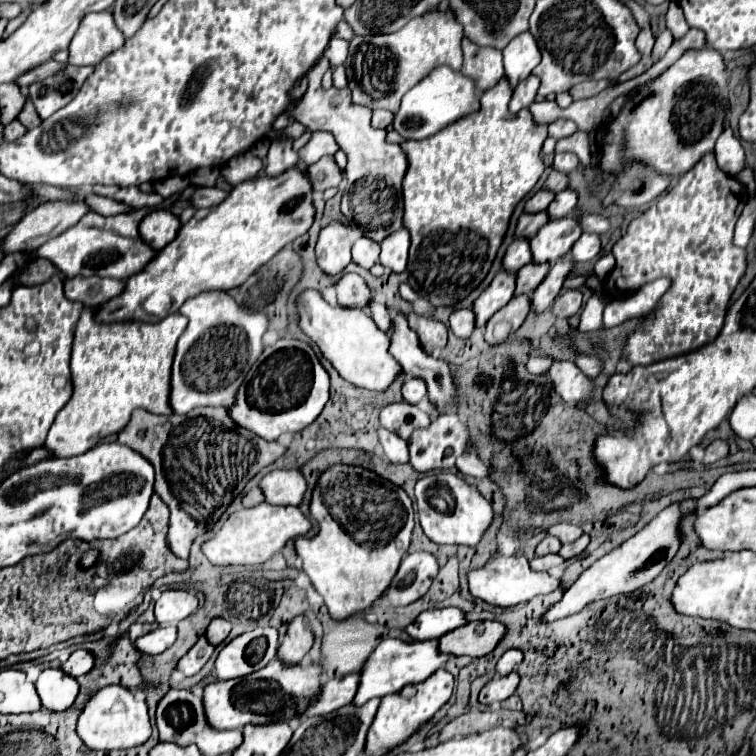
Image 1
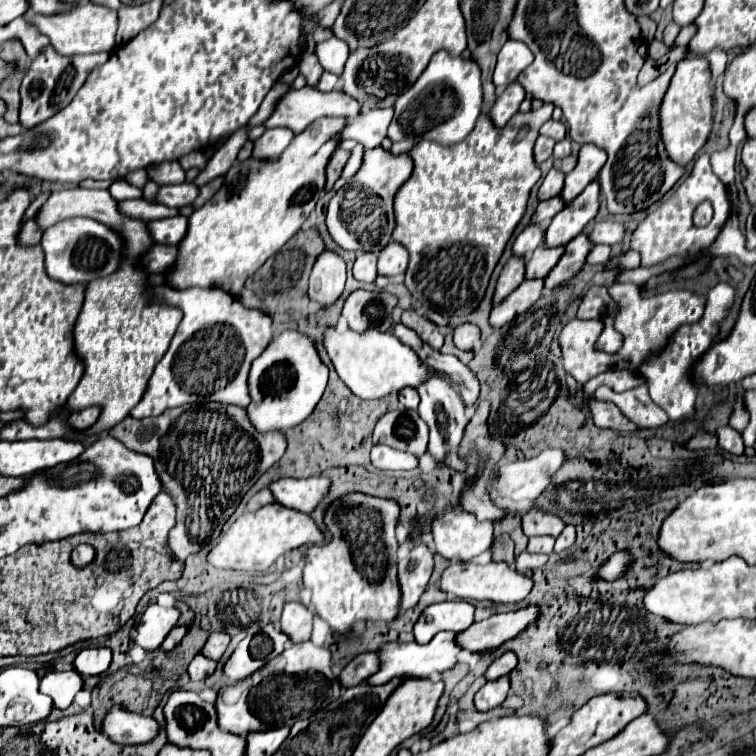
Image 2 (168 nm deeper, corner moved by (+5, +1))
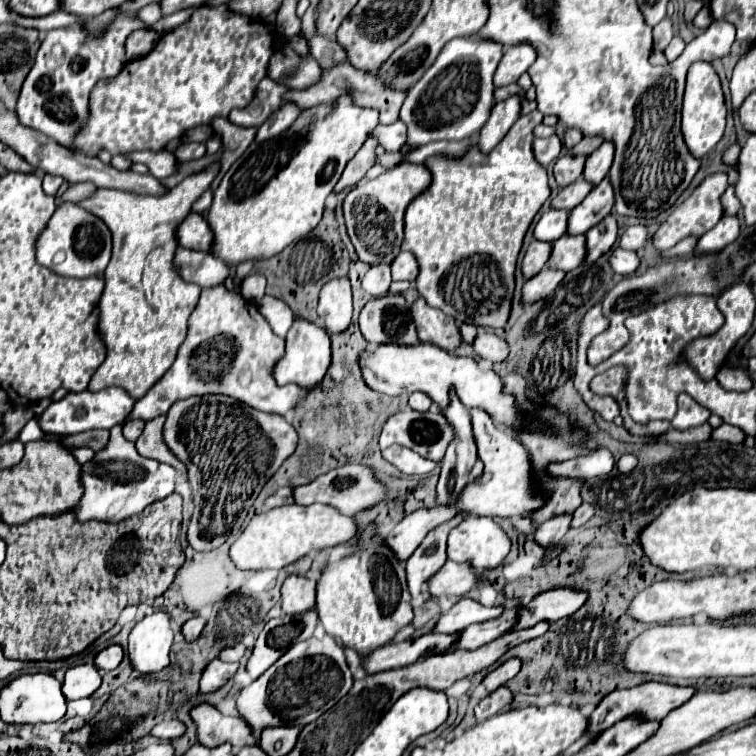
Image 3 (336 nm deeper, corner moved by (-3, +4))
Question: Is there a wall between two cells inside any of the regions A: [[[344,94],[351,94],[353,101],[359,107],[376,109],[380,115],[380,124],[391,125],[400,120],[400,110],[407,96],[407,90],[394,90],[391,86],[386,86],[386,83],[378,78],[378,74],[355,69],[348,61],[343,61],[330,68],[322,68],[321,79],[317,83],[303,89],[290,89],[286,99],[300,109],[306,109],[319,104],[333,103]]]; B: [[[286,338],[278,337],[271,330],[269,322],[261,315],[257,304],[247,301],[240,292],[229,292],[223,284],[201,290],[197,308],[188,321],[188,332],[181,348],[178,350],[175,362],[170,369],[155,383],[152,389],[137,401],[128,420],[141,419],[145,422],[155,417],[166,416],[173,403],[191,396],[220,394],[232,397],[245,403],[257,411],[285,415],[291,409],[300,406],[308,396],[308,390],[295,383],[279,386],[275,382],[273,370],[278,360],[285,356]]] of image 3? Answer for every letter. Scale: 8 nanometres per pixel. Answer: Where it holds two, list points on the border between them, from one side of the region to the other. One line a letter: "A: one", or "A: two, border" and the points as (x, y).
A: one
B: one

